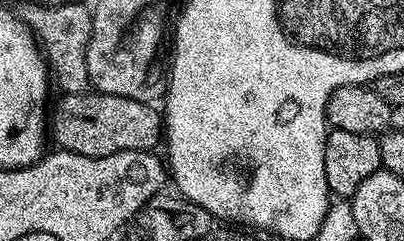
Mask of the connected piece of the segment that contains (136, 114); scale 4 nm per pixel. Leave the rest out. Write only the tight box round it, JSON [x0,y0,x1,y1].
[49,90,165,158]

